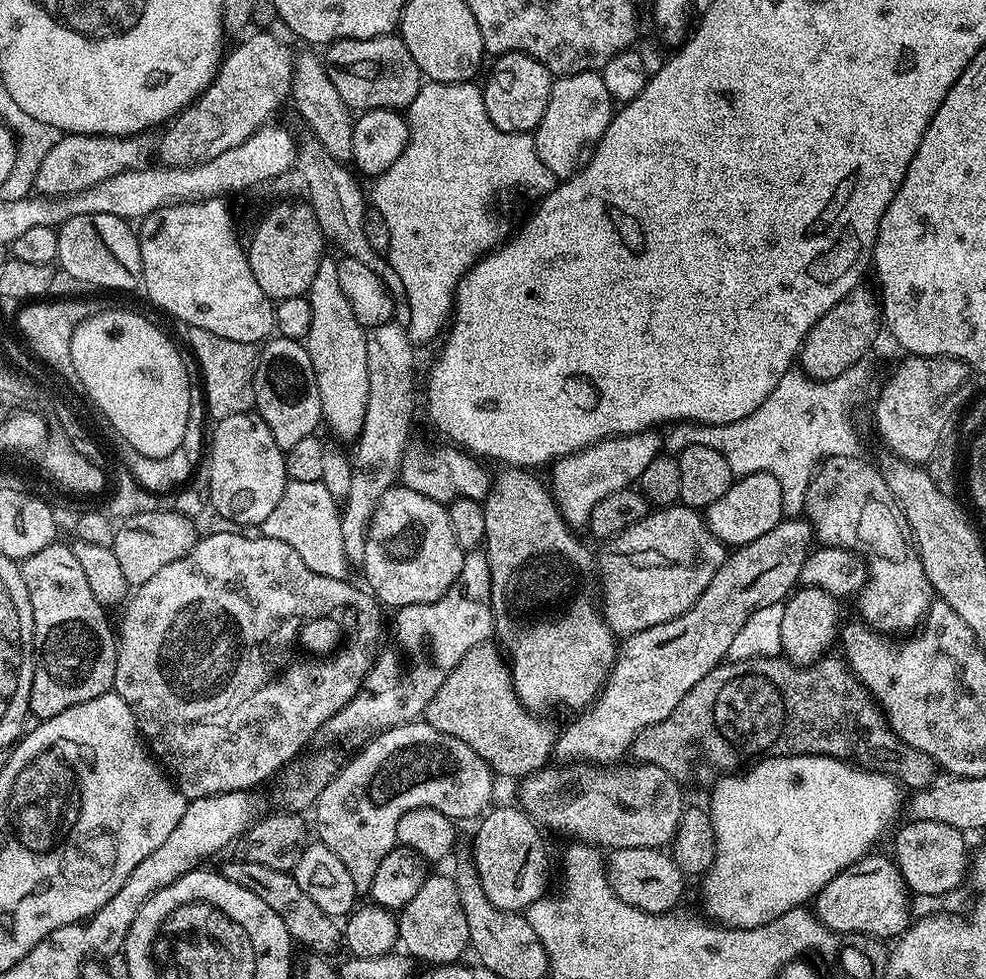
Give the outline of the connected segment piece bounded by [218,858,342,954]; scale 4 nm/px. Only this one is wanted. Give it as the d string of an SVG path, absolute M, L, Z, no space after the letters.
M247 858L239 859L228 860L224 865L219 865L220 875L230 878L230 882L238 882L238 886L246 886L246 890L258 894L258 898L262 898L262 902L266 902L266 906L270 906L270 910L274 910L274 914L278 914L278 918L282 918L286 930L292 935L293 941L297 945L306 944L312 954L328 954L324 952L332 952L336 947L341 947L341 925L333 917L328 916L326 910L321 910L302 891L302 886L298 886L292 872L270 870L270 866L250 862Z

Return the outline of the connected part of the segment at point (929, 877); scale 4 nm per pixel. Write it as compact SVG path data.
M913 819L911 823L899 825L901 828L896 836L894 853L896 867L900 869L909 893L942 898L947 892L954 891L963 882L968 870L970 872L970 854L968 858L965 833L942 822Z

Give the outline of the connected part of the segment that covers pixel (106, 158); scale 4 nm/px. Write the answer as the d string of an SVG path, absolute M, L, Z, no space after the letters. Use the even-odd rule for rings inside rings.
M64 134L54 150L42 158L42 166L38 166L35 191L45 198L67 198L74 196L106 178L114 178L116 174L129 172L131 168L139 168L145 163L148 155L153 155L154 140L151 135L135 134L133 136L78 136Z

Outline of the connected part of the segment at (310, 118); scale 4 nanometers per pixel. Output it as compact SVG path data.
M319 55L308 56L301 64L299 61L292 77L291 99L294 104L296 100L296 108L300 111L301 118L308 123L309 130L316 135L317 142L324 147L323 155L333 161L351 161L354 150L352 133L354 116L348 104L342 102L342 94L334 90L334 82L330 82L330 74L326 74L324 61Z

